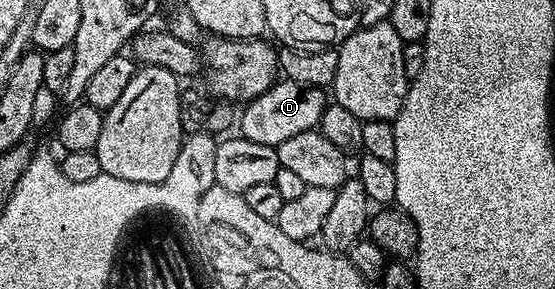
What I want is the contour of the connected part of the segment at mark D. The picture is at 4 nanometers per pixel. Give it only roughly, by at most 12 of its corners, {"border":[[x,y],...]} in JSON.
{"border":[[275,81],[241,108],[241,138],[276,149],[315,130],[321,87]]}

